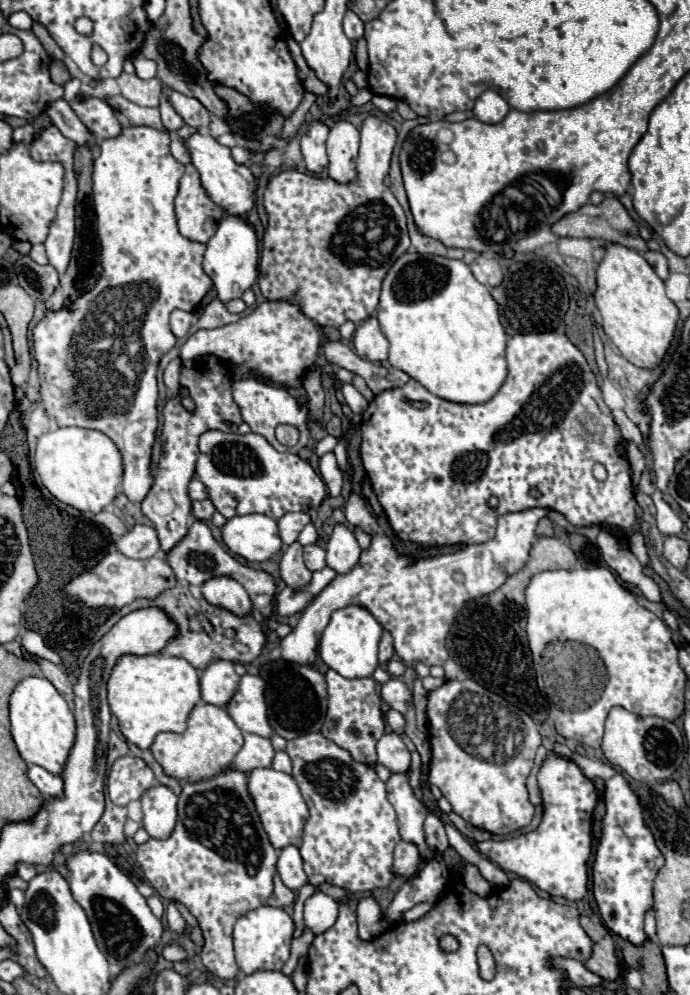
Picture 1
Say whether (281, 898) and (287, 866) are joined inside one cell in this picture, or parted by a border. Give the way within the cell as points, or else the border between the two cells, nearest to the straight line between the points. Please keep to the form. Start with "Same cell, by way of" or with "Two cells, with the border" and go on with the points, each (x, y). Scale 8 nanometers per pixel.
Two cells, with the border (277, 873), (280, 875), (282, 882), (284, 882), (284, 884), (288, 886), (290, 890), (293, 890), (295, 893)

